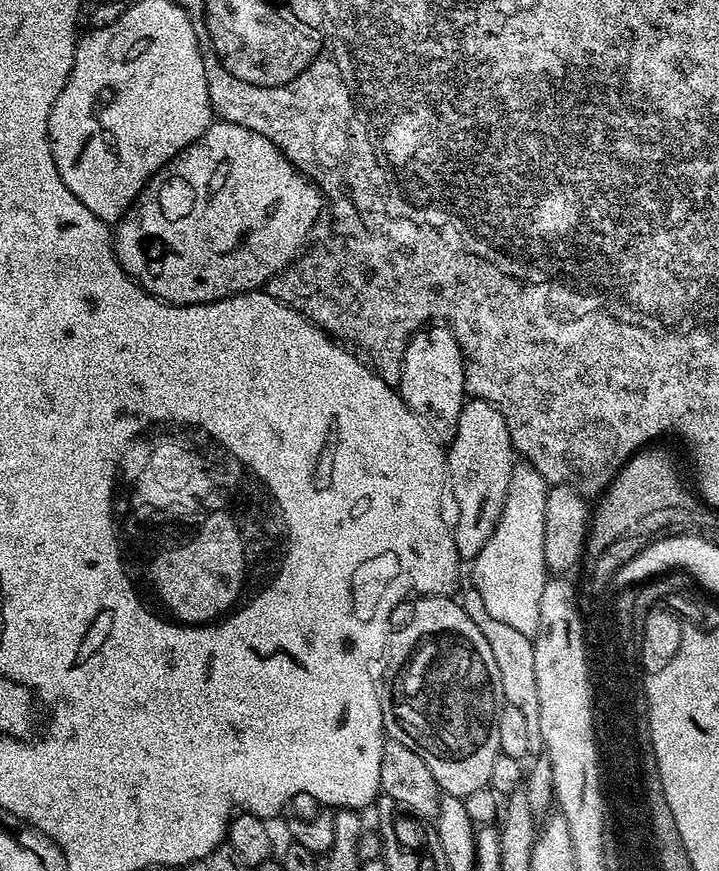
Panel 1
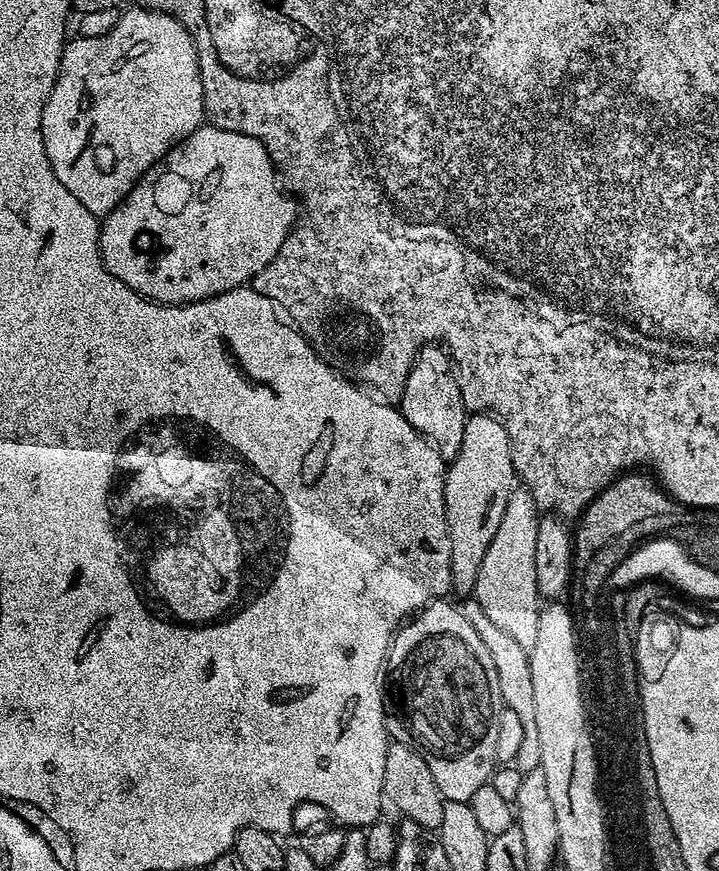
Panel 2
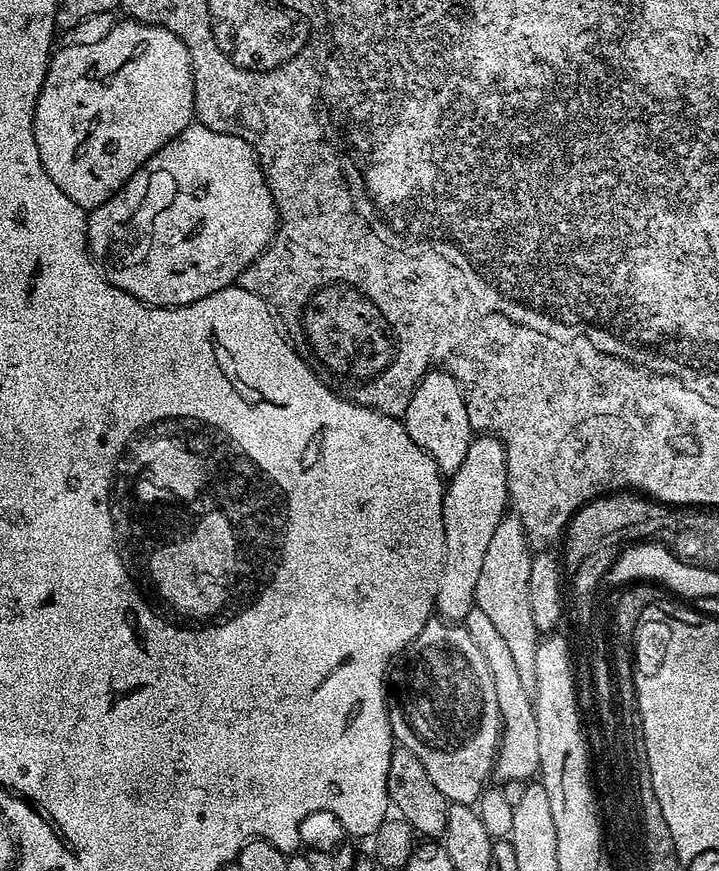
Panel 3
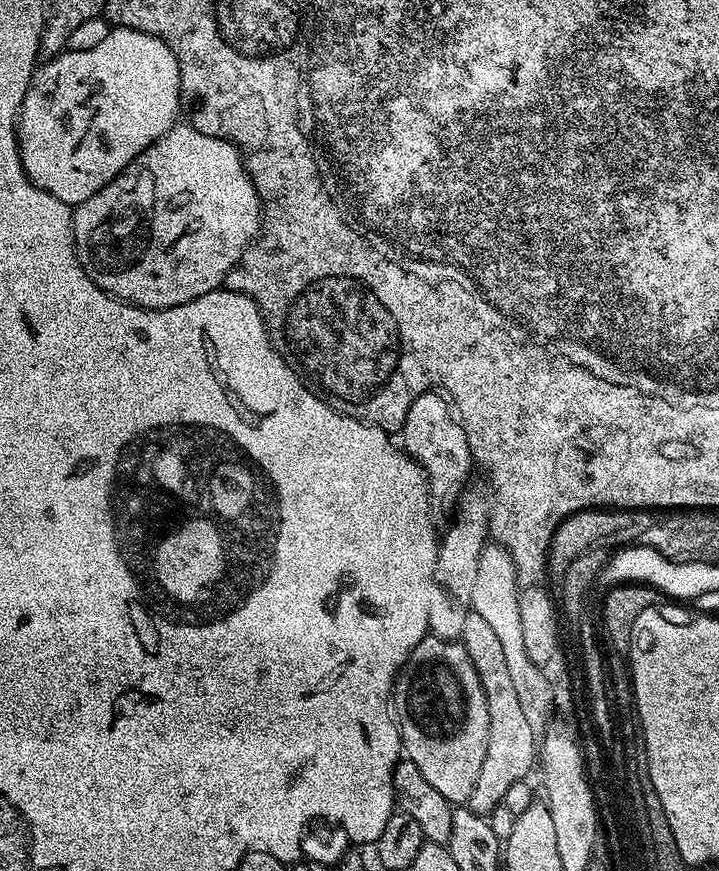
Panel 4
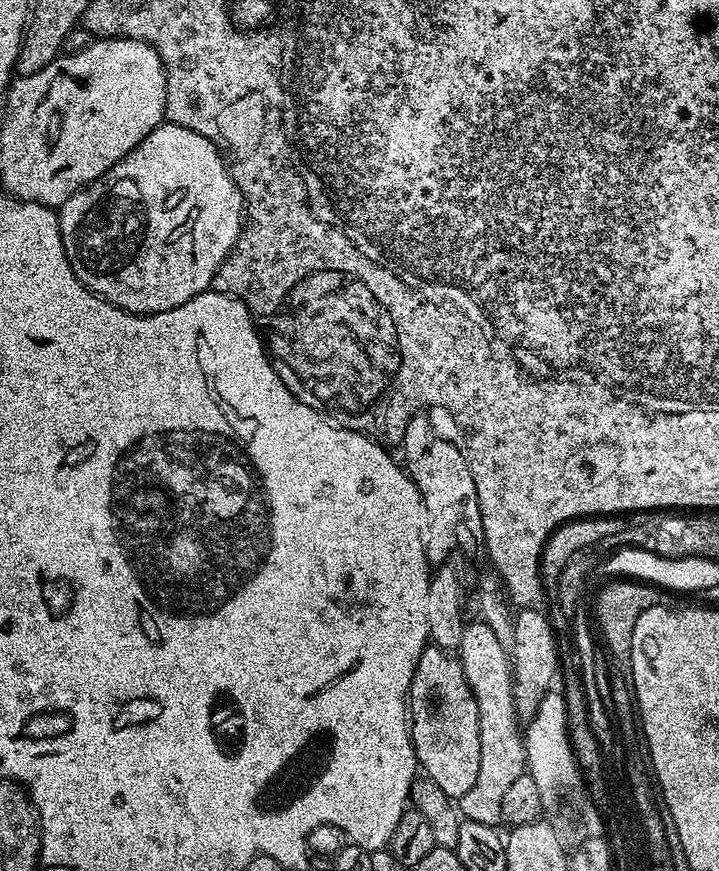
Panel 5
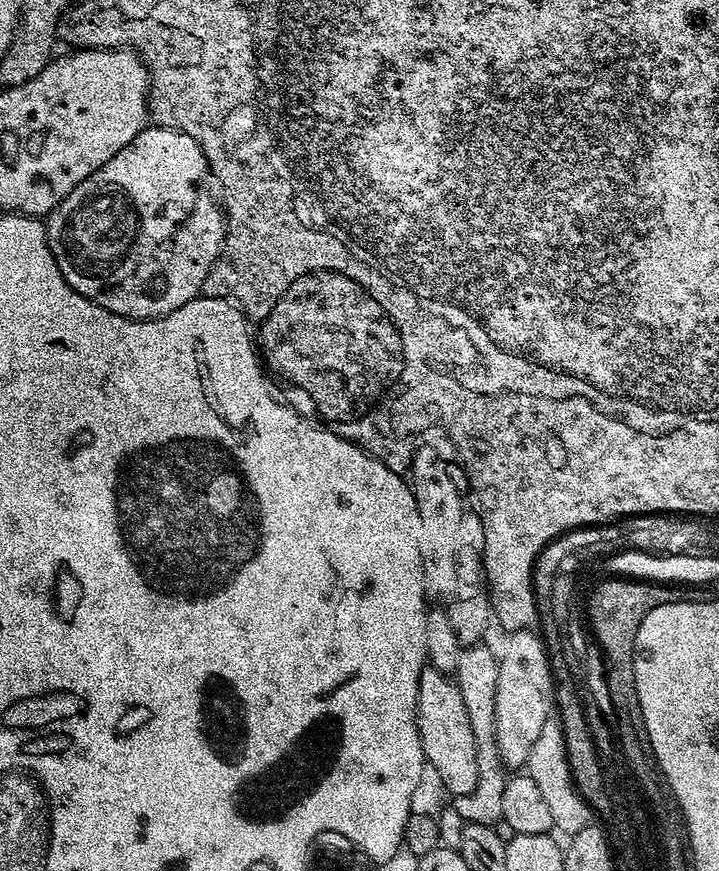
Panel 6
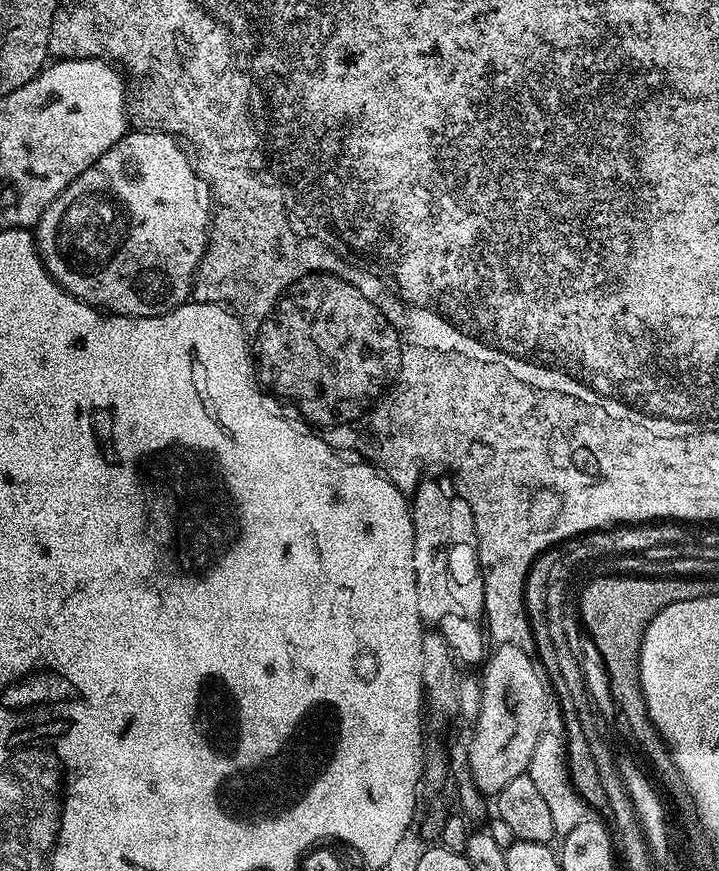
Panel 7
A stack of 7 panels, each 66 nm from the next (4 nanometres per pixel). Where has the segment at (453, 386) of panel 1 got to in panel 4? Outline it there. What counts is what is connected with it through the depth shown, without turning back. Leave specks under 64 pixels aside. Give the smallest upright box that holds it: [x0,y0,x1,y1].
[402,390,474,510]

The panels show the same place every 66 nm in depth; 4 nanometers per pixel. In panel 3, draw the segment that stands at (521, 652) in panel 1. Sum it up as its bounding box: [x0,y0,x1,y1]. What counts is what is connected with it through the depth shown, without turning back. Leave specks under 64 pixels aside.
[462,607,540,781]

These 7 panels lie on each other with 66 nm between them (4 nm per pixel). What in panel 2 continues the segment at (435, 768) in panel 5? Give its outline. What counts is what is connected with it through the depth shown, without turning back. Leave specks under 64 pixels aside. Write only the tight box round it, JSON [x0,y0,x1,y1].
[384,598,502,801]

